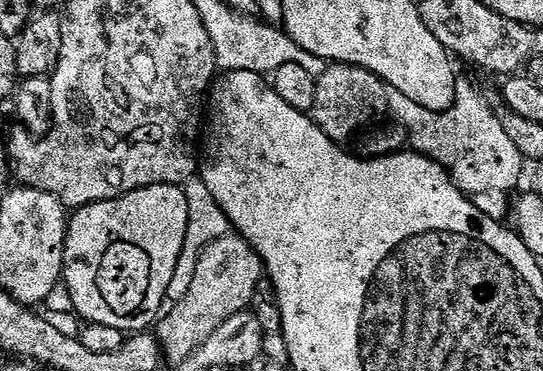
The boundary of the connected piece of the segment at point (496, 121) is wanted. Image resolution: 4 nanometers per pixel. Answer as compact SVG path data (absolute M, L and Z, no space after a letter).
M457 82L456 99L448 111L431 111L394 90L388 92L388 109L400 118L399 126L406 132L411 146L443 169L448 179L469 196L512 191L519 185L526 160L514 141L510 141L501 116L488 108L487 101L470 84Z

